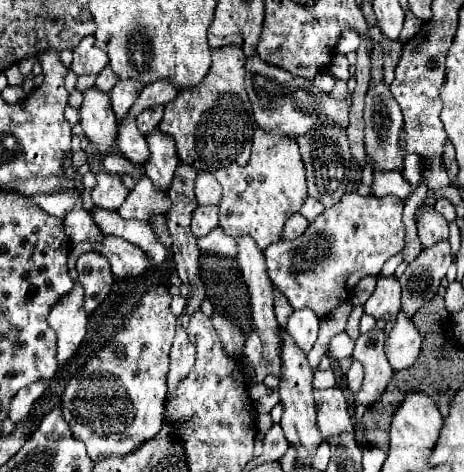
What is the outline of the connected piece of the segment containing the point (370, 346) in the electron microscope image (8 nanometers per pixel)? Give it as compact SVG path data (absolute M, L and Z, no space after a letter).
M376 325L372 331L362 333L356 341L354 359L358 359L364 365L366 377L360 391L354 395L354 405L374 405L384 393L388 381L392 379L394 371L384 353L384 339L384 329Z

